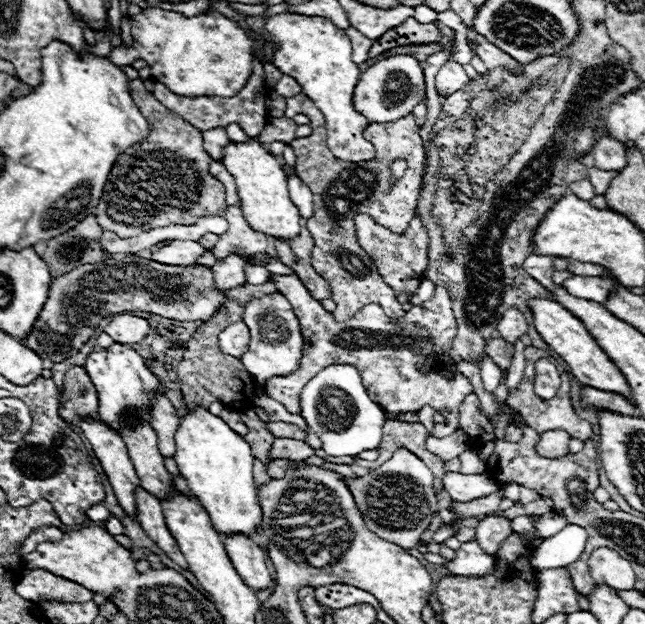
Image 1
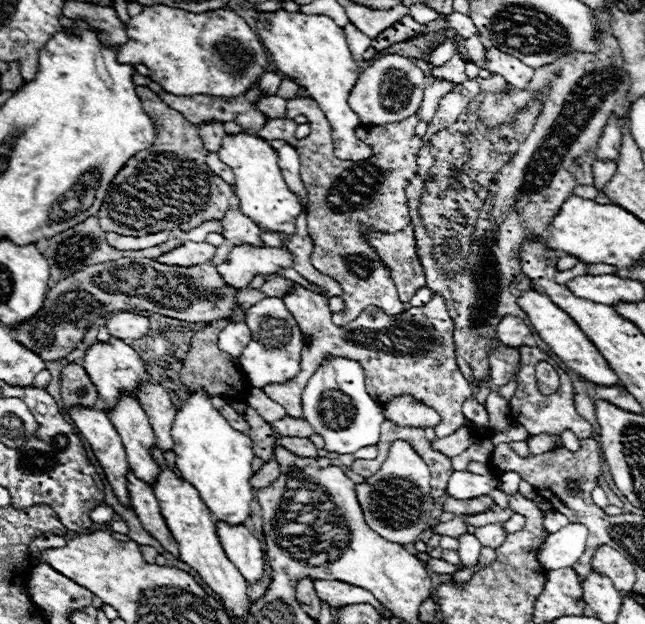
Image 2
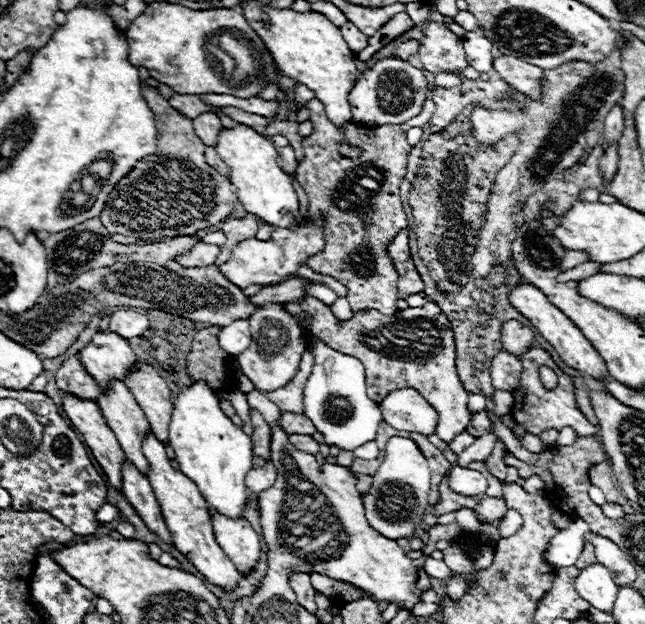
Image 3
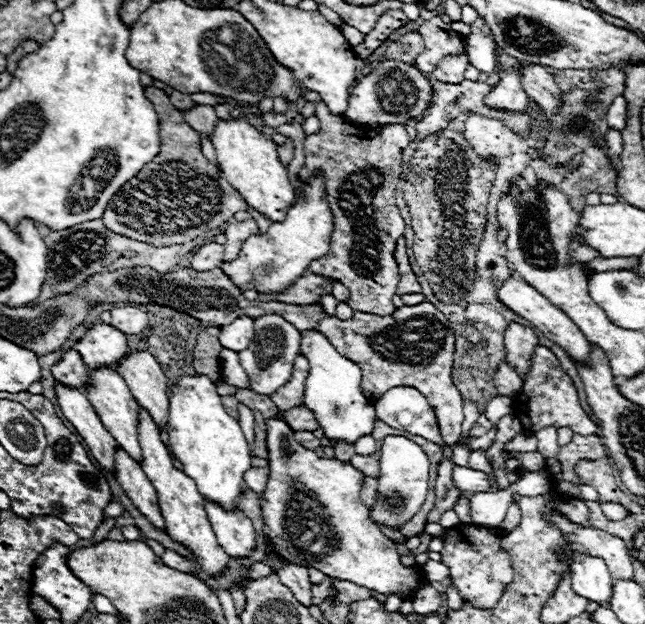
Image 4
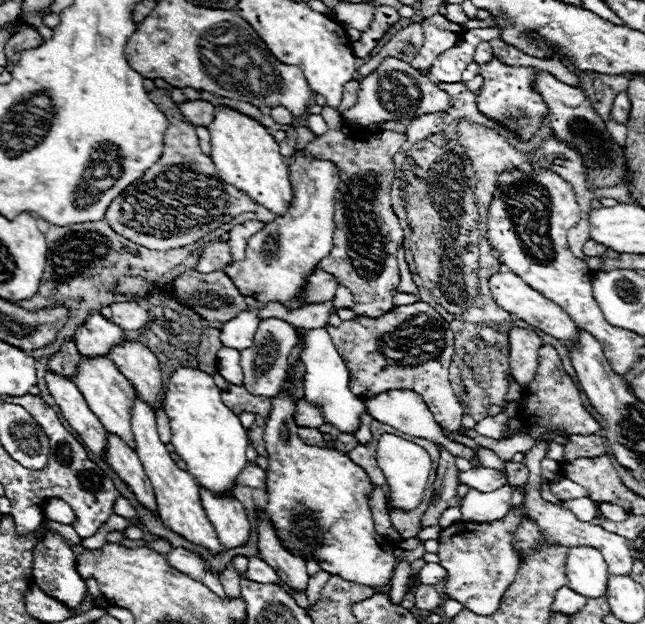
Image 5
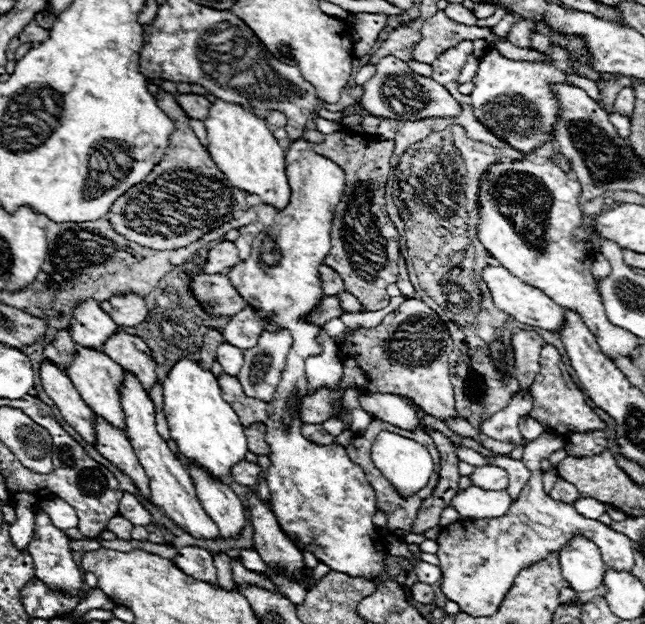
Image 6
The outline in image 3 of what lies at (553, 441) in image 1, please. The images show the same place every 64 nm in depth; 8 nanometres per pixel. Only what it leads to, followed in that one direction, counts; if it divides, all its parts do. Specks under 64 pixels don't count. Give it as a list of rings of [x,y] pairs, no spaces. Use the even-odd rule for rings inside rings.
[[[526,434],[524,438],[520,438],[520,442],[524,444],[524,448],[528,450],[528,452],[534,452],[534,454],[540,454],[544,448],[542,448],[542,440],[540,440],[540,436],[536,436],[536,434]]]

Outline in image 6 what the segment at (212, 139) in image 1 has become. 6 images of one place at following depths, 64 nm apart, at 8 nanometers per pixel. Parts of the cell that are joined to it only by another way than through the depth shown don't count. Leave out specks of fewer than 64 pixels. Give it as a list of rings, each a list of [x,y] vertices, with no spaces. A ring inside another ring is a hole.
[[[176,94],[176,100],[180,102],[180,108],[188,114],[188,118],[206,120],[210,112],[210,102],[204,96],[198,94]]]

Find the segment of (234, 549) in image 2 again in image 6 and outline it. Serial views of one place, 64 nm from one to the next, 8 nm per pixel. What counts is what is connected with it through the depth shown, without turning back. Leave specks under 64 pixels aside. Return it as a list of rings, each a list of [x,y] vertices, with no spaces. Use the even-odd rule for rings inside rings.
[[[188,466],[192,480],[196,482],[196,492],[200,504],[208,512],[208,516],[216,522],[222,538],[234,538],[242,532],[246,524],[244,506],[238,496],[230,490],[230,486],[222,482],[212,482],[208,474],[204,474],[198,466]]]

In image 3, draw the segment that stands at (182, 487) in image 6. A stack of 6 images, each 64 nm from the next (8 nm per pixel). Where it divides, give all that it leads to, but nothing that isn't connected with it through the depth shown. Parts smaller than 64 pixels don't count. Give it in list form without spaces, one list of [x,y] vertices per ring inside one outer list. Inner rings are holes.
[[[150,432],[148,438],[144,440],[144,456],[150,462],[150,472],[148,472],[148,480],[152,482],[154,494],[160,502],[166,526],[172,534],[174,546],[178,548],[180,554],[184,554],[188,558],[188,562],[214,586],[224,588],[224,590],[234,590],[238,586],[238,582],[242,580],[242,574],[236,570],[236,566],[230,562],[230,558],[222,552],[222,548],[216,542],[214,530],[212,530],[212,516],[210,516],[210,506],[204,502],[204,498],[200,496],[196,484],[186,478],[182,472],[176,472],[166,456],[166,448],[158,442],[158,438]]]

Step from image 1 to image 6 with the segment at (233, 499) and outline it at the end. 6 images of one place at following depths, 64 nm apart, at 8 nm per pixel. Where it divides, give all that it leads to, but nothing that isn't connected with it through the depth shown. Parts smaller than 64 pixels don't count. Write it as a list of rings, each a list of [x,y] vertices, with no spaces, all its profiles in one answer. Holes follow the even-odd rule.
[[[188,358],[176,362],[162,382],[164,390],[164,414],[168,418],[172,440],[182,456],[200,464],[212,478],[224,480],[232,474],[232,468],[244,460],[248,442],[244,426],[228,402],[222,400],[220,384],[210,370],[200,368]]]

